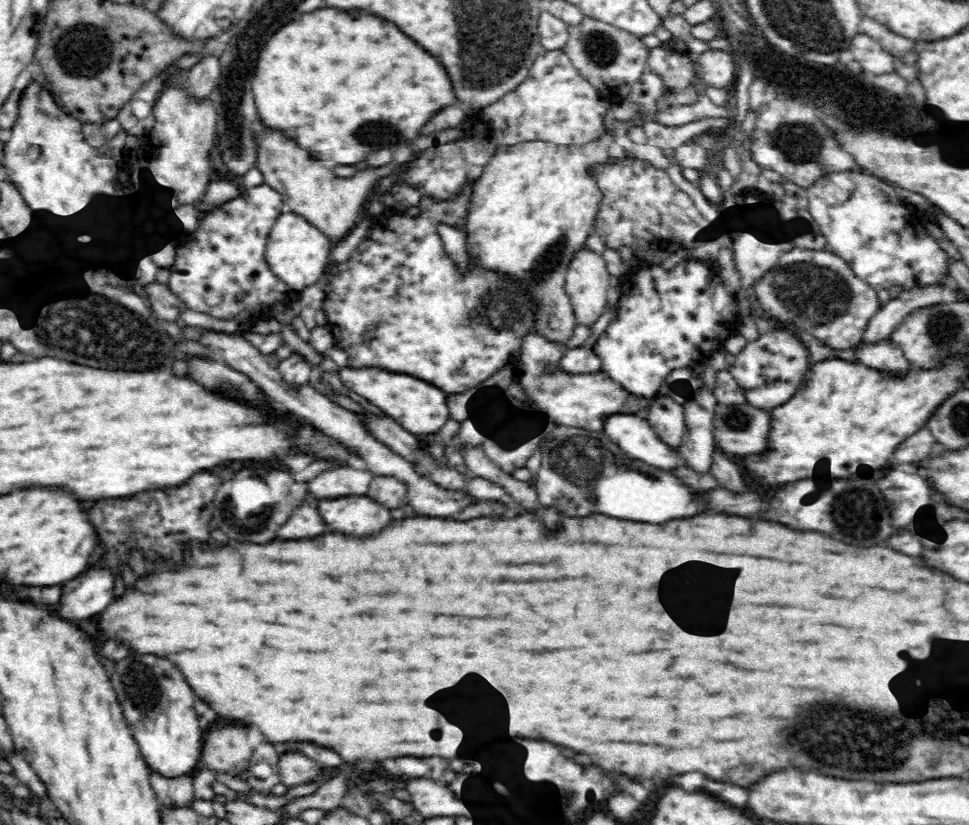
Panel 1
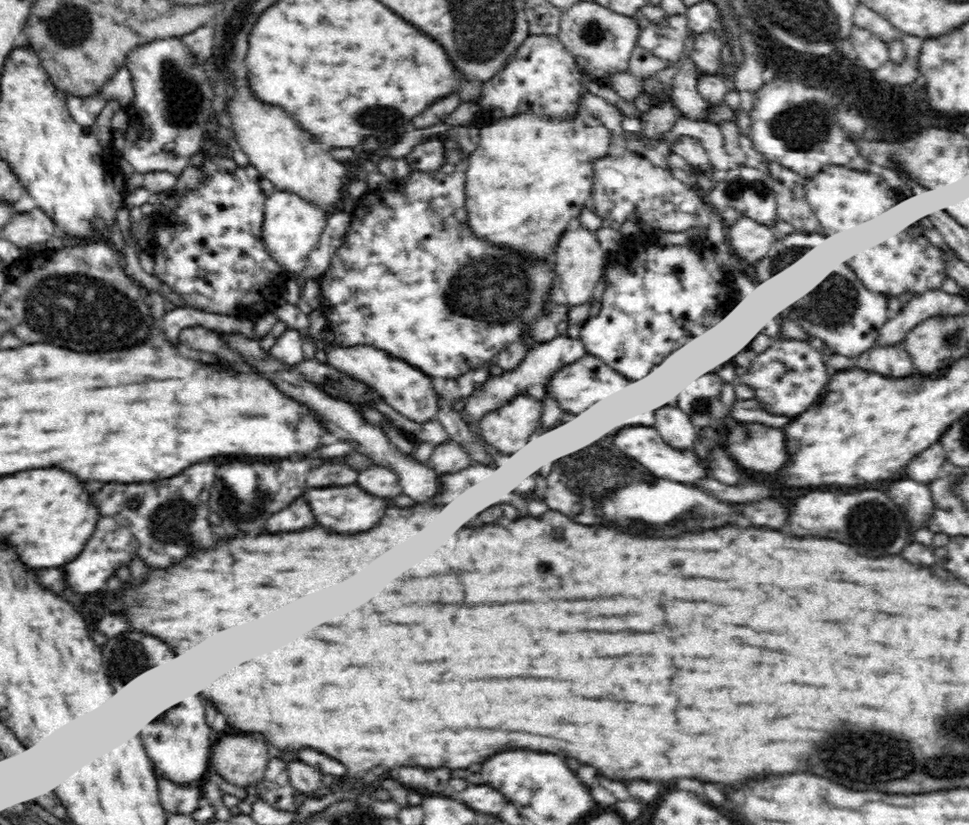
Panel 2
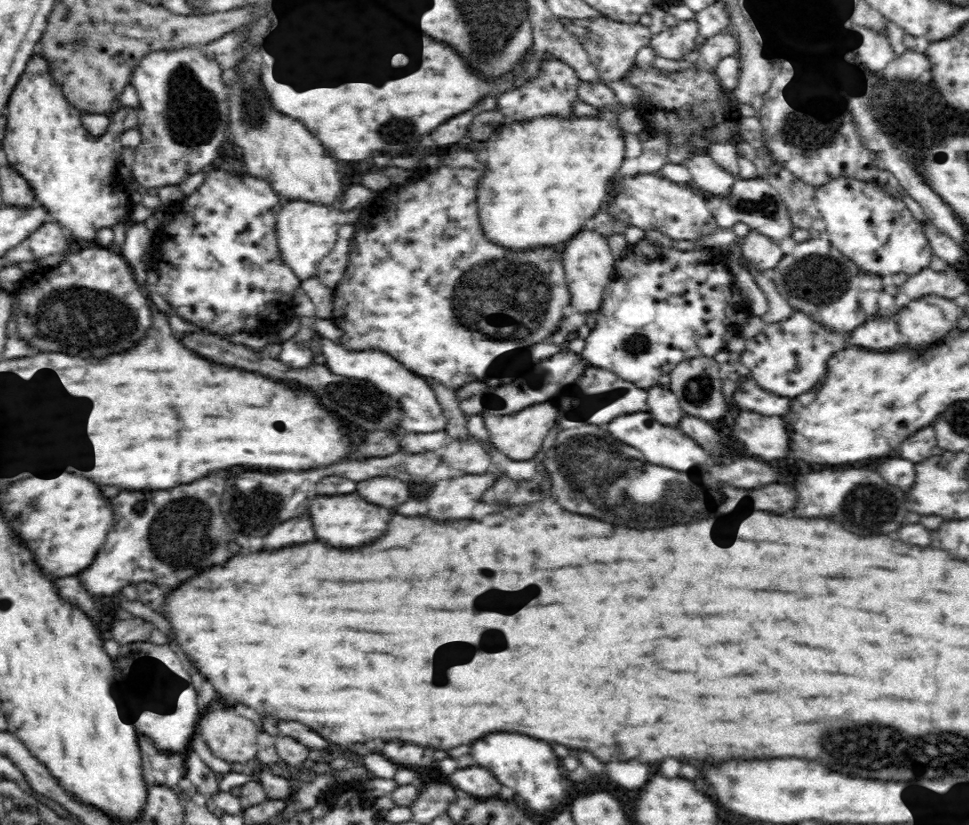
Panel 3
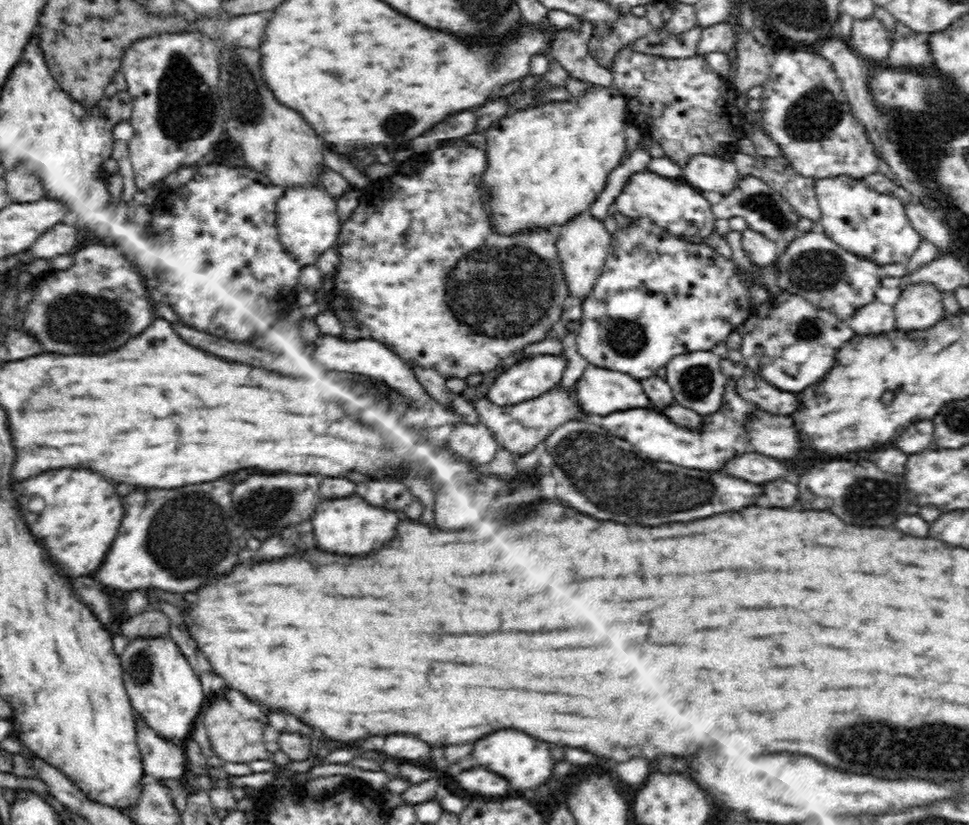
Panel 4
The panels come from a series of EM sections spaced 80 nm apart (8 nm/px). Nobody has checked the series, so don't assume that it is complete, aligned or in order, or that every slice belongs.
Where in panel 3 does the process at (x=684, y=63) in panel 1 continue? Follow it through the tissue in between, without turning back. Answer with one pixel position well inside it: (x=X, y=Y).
(x=675, y=44)

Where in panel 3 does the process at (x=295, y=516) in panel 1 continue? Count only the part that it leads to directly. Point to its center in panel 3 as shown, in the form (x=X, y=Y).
(x=297, y=531)

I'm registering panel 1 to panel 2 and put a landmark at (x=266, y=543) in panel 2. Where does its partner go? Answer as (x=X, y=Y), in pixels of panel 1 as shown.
(x=273, y=554)

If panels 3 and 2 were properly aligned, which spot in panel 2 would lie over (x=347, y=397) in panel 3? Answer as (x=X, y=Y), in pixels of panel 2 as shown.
(x=340, y=385)

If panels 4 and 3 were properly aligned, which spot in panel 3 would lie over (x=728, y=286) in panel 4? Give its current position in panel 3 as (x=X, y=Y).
(x=733, y=290)

